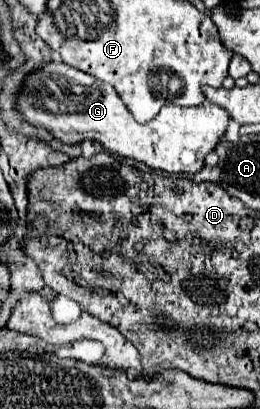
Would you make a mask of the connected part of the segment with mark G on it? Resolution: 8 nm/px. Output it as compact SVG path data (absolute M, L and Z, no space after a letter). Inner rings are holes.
M44 62L32 74L26 76L16 96L16 112L24 122L52 132L52 136L62 144L76 146L76 144L82 144L84 140L92 140L92 142L98 142L104 150L108 150L114 156L132 158L132 160L144 162L154 170L162 170L168 174L196 174L204 166L204 156L214 150L214 146L218 144L220 136L226 132L226 126L230 122L228 114L220 106L204 102L194 108L164 106L156 114L156 118L152 118L146 124L138 124L132 118L132 114L126 110L126 106L122 106L122 100L118 98L118 94L110 84L62 62Z

